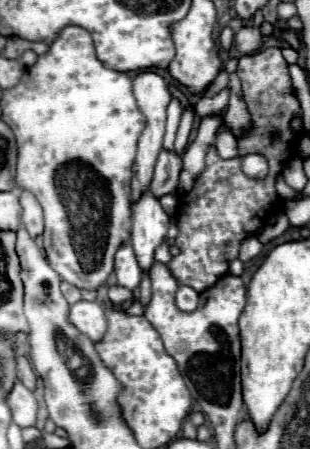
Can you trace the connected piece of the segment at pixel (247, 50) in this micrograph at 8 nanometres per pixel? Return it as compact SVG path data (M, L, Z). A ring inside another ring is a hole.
M245 26L235 34L235 46L241 54L253 54L263 48L263 36L255 26Z

